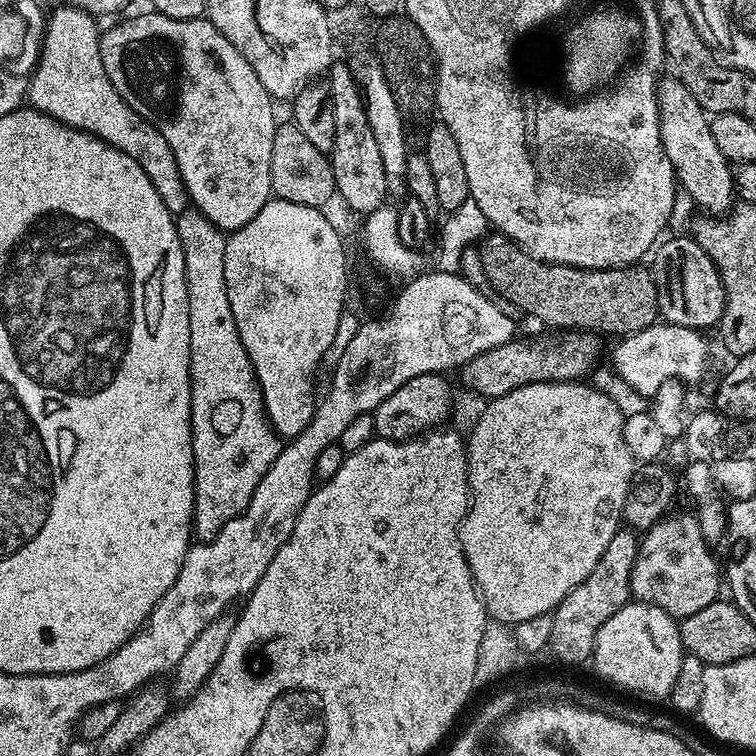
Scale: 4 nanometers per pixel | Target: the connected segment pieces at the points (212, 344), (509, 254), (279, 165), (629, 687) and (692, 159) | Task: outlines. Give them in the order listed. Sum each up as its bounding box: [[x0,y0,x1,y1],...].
[[175,210,282,542],[478,231,660,338],[270,123,337,209],[591,602,685,698],[658,78,734,218]]

